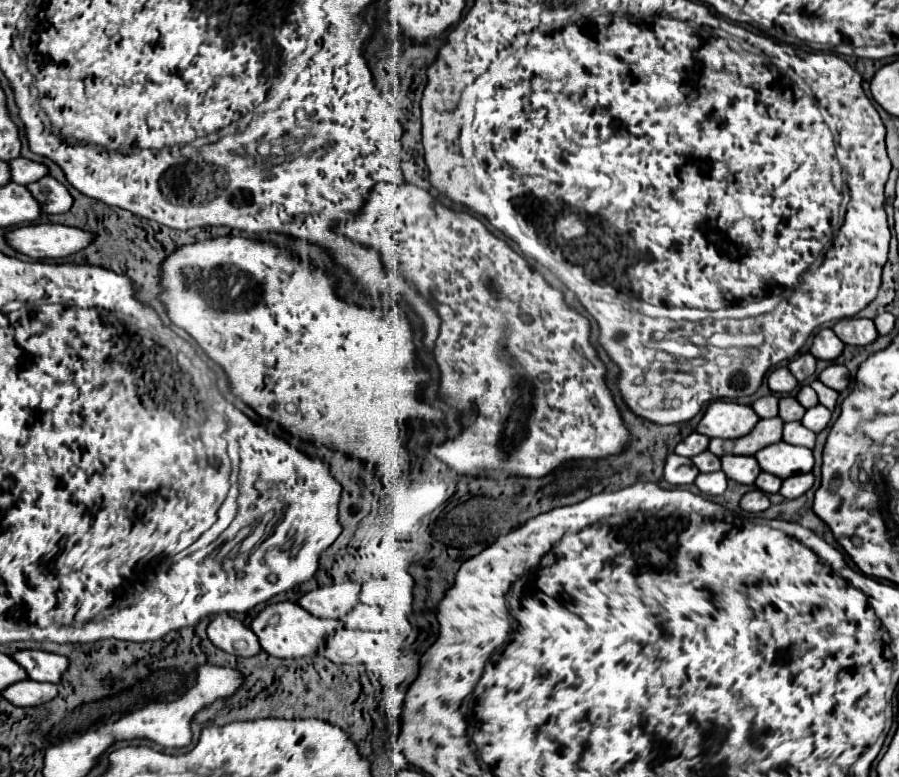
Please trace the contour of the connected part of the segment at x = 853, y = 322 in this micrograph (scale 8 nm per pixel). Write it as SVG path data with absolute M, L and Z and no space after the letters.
M859 317L837 321L833 331L845 345L857 345L857 347L869 345L879 337L879 333L875 331L875 323L871 319L859 319Z

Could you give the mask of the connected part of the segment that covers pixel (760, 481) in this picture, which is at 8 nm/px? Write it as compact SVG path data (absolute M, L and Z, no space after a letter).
M761 473L759 477L757 477L757 481L755 481L755 487L757 489L761 489L761 491L765 491L765 493L779 493L779 489L781 489L781 479L777 479L775 475L769 475L769 473Z

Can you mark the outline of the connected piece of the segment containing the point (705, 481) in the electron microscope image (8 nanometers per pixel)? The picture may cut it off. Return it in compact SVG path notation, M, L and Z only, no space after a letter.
M715 471L715 473L701 473L695 479L695 485L701 493L705 495L721 495L727 489L727 477L723 471Z

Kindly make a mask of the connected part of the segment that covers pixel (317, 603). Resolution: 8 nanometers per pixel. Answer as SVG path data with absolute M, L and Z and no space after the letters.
M347 581L313 589L299 597L299 605L321 619L341 619L359 603L359 583Z

